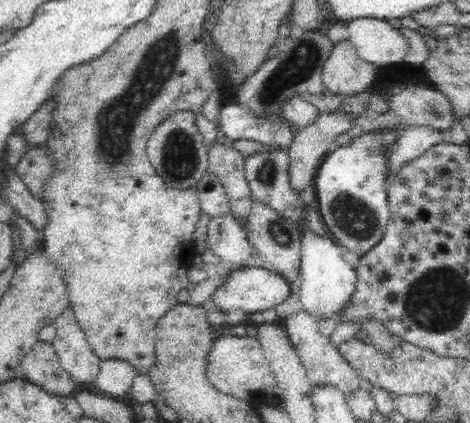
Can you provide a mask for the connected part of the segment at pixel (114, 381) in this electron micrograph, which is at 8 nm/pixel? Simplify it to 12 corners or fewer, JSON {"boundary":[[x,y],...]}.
{"boundary":[[115,356],[100,361],[94,383],[112,397],[127,395],[138,371]]}

